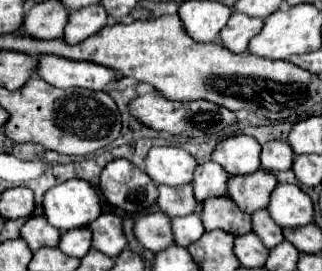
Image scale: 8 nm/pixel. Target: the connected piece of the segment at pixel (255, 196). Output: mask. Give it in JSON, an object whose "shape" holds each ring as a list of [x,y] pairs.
{"shape":[[[259,169],[253,175],[237,175],[229,179],[227,195],[245,213],[255,213],[269,205],[269,197],[277,187],[277,177],[271,171]]]}

